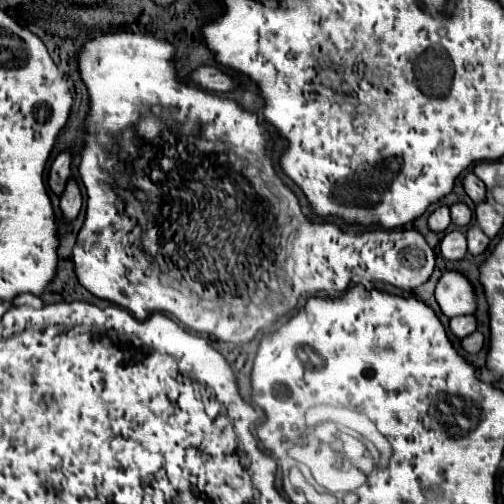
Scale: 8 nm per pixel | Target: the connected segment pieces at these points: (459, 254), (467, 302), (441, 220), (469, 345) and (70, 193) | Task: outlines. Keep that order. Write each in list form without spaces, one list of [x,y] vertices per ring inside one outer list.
[[[450,231],[450,233],[446,233],[444,239],[442,239],[442,243],[440,243],[440,253],[448,261],[460,261],[460,259],[464,259],[464,255],[468,253],[466,235],[462,231]]]
[[[444,271],[436,285],[436,301],[446,317],[468,315],[476,311],[476,291],[462,271]]]
[[[438,207],[438,209],[428,217],[428,227],[430,227],[432,231],[436,231],[436,233],[446,231],[450,223],[452,223],[452,219],[450,219],[450,209],[448,209],[448,207]]]
[[[474,331],[472,335],[468,335],[468,337],[462,339],[462,347],[468,353],[478,353],[484,347],[484,335],[480,331]]]
[[[70,177],[66,187],[64,187],[64,193],[60,195],[60,209],[62,209],[64,217],[68,221],[72,221],[78,215],[80,207],[82,207],[82,193],[80,193],[80,187],[78,187],[76,179]]]

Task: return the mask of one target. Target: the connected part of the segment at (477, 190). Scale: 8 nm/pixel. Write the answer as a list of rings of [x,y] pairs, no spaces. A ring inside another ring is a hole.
[[[468,173],[468,175],[464,177],[464,189],[466,189],[468,197],[470,197],[474,203],[484,203],[486,187],[484,187],[484,183],[482,183],[474,173]]]

